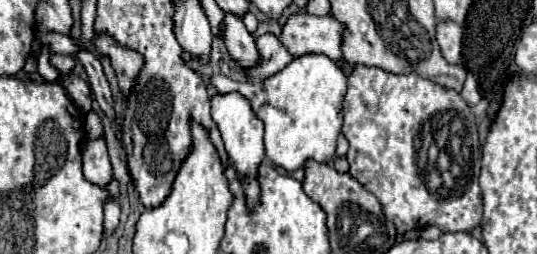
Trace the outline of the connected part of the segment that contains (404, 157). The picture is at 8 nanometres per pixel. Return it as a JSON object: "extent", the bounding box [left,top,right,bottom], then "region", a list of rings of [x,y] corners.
{"extent":[342,66,482,234],"region":[[[356,66],[348,78],[342,134],[350,142],[350,150],[346,156],[350,164],[350,176],[380,200],[386,218],[394,222],[398,234],[422,226],[438,226],[442,228],[442,232],[472,232],[482,222],[482,192],[478,186],[480,154],[474,154],[474,174],[470,174],[470,190],[466,190],[462,198],[454,198],[454,202],[438,202],[438,198],[430,198],[430,190],[422,186],[422,178],[418,178],[418,170],[414,170],[414,134],[418,134],[418,126],[422,126],[422,122],[430,118],[430,114],[438,114],[438,110],[458,110],[458,114],[466,114],[466,126],[470,126],[472,112],[470,106],[460,98],[460,94],[430,80],[422,80],[418,74],[390,74],[382,68]]]}

